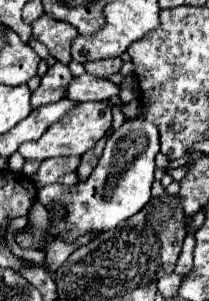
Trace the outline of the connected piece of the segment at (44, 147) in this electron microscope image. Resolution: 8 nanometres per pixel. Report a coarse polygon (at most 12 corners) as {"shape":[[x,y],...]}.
{"shape":[[77,103],[23,159],[83,155],[111,127],[107,103]]}

